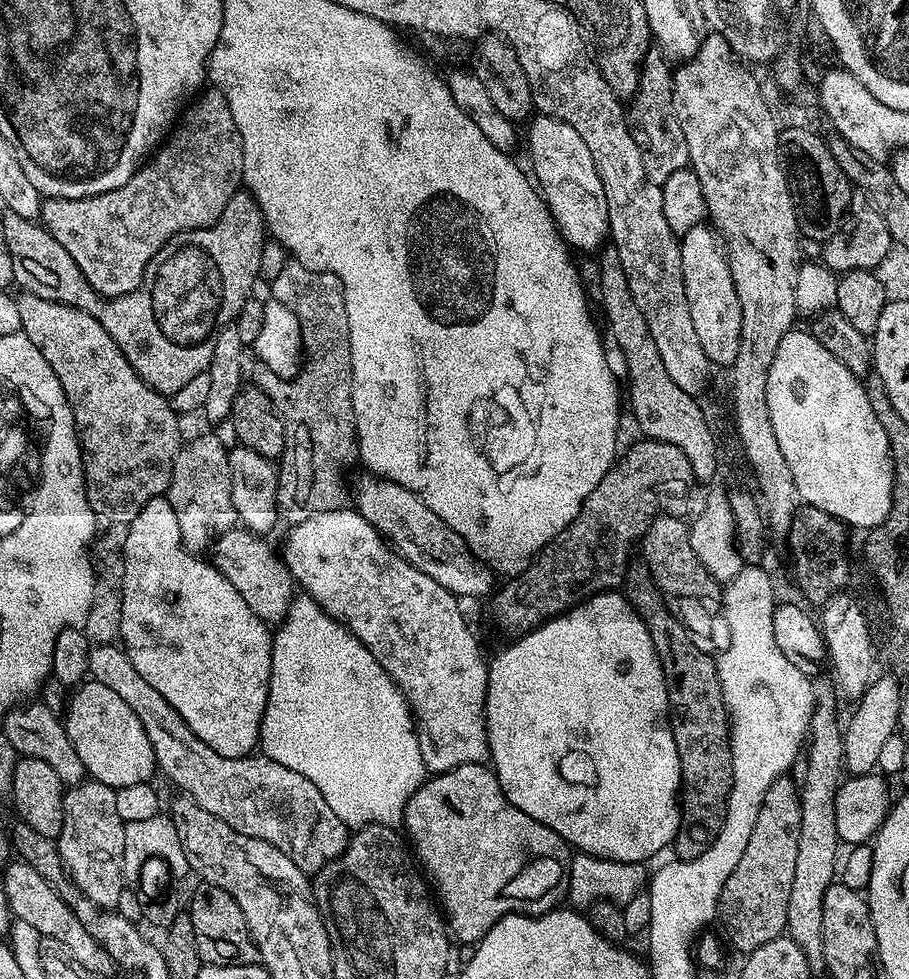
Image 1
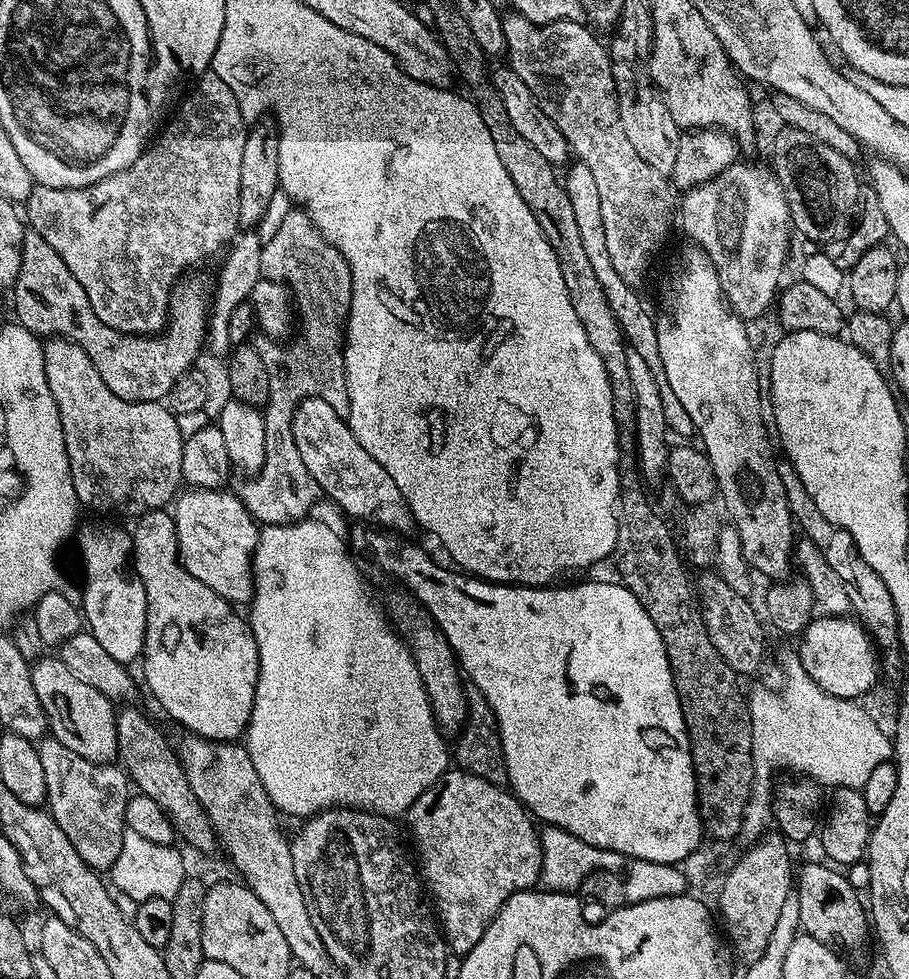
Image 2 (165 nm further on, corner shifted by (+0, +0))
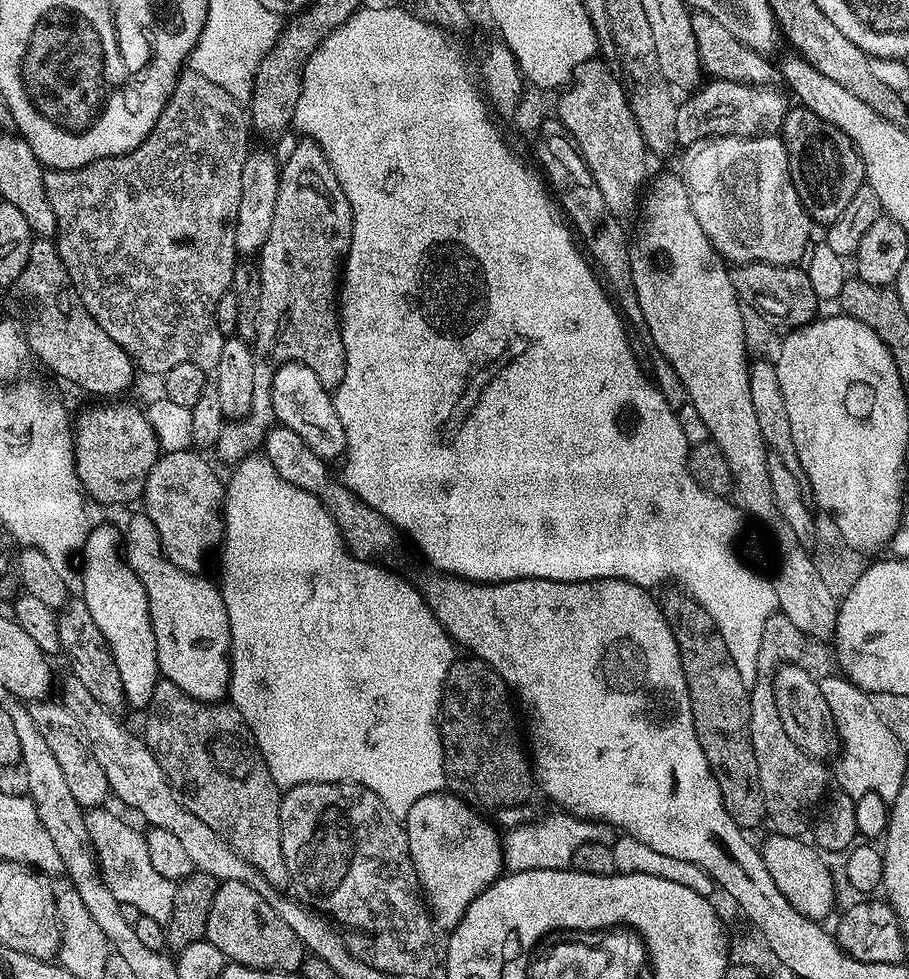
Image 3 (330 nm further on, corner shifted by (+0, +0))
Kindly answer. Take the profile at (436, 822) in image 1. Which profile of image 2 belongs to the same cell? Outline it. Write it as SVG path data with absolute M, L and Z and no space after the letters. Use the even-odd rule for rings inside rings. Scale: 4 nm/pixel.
M459 766L443 772L438 782L434 782L434 786L430 786L412 803L406 820L412 823L412 836L420 851L418 864L422 869L422 880L434 901L442 935L453 953L467 954L474 950L506 898L515 892L529 891L539 881L542 846L537 825L528 809L507 787L486 782L486 778L478 778L478 774L465 772Z

